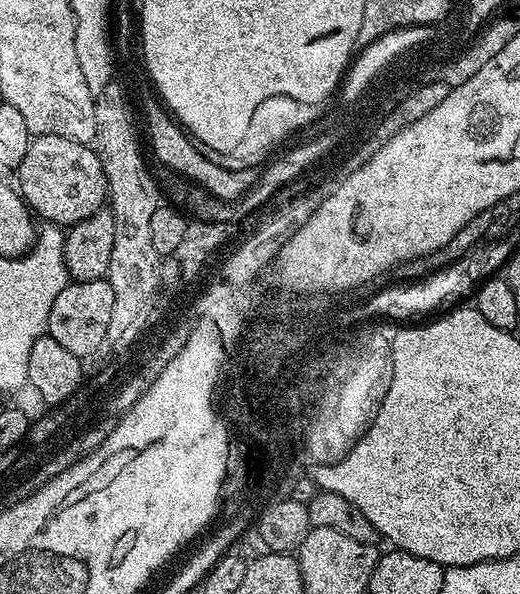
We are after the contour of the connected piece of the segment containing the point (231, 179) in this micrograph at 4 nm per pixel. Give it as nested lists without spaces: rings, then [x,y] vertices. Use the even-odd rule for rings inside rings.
[[[152,108],[151,129],[154,133],[155,142],[149,146],[150,152],[155,153],[158,163],[164,169],[171,169],[175,173],[179,173],[188,181],[195,182],[203,189],[209,190],[213,195],[217,195],[226,201],[238,201],[239,198],[245,196],[250,189],[256,188],[259,183],[260,170],[251,168],[245,170],[231,170],[229,167],[223,167],[215,161],[214,156],[208,155],[192,138],[188,132],[180,132],[175,129],[167,121],[167,117],[163,116],[163,111]]]

